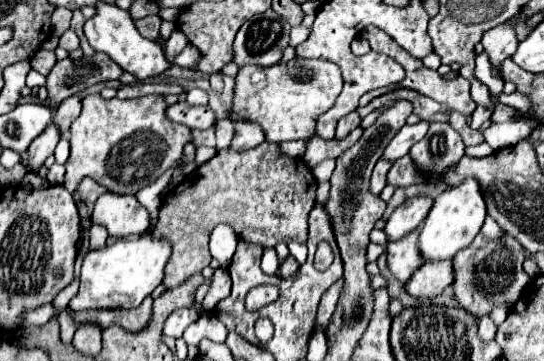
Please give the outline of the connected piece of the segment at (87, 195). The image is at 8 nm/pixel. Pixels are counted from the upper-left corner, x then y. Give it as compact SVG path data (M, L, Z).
M83 180L81 182L81 186L79 186L79 190L77 190L77 194L75 194L75 198L81 198L87 206L89 206L89 210L93 210L91 206L95 204L95 200L101 196L101 194L105 194L107 192L107 188L105 186L99 186L97 182L93 182L93 180Z

